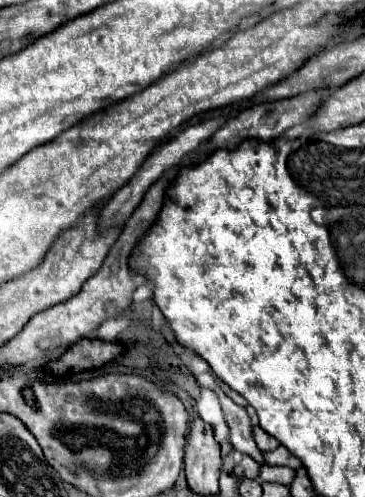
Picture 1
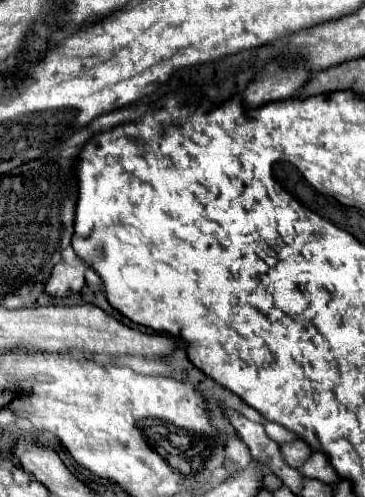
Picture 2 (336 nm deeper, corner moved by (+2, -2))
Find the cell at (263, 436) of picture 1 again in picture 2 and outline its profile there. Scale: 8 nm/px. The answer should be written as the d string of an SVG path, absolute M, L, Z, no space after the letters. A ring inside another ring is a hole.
M295 440L295 442L283 444L281 452L283 452L283 458L289 466L299 468L299 464L303 464L303 460L307 460L307 456L311 456L313 450L303 440Z

